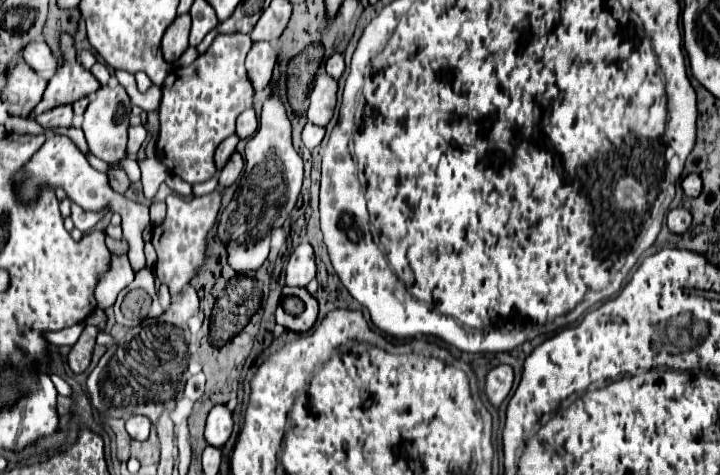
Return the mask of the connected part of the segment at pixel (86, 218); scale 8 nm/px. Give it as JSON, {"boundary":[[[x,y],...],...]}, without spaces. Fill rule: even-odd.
{"boundary":[[[71,203],[71,219],[75,223],[75,227],[81,231],[81,233],[89,233],[95,223],[103,217],[103,213],[89,213],[89,211],[83,211],[81,207],[77,207],[75,203]]]}

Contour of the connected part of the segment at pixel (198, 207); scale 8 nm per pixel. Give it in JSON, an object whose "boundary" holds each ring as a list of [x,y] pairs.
{"boundary":[[[213,191],[203,197],[193,197],[191,201],[181,199],[179,195],[167,197],[167,217],[153,229],[153,247],[157,251],[155,279],[169,287],[171,297],[179,297],[181,291],[191,283],[193,277],[201,271],[207,259],[207,237],[209,231],[217,225],[221,213],[221,191]]]}

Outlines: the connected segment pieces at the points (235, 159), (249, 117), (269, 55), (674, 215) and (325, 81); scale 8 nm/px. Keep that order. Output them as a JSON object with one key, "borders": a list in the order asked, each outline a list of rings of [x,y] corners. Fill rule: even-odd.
{"borders":[[[[233,153],[231,159],[227,161],[227,165],[219,173],[219,187],[233,185],[237,181],[237,177],[241,175],[241,171],[243,171],[243,159],[239,153]]],[[[247,109],[243,115],[239,115],[237,119],[237,131],[235,131],[241,139],[247,139],[255,133],[255,111]]],[[[253,43],[249,55],[247,55],[247,75],[249,81],[253,81],[253,91],[259,93],[263,91],[273,73],[273,65],[277,59],[277,51],[269,43]]],[[[683,207],[673,209],[667,215],[667,227],[673,233],[679,233],[681,235],[681,233],[685,233],[689,229],[689,225],[691,225],[691,213],[687,209],[683,209]]],[[[325,73],[319,75],[315,79],[309,99],[311,99],[309,109],[307,109],[309,123],[319,125],[319,127],[327,127],[327,123],[333,117],[335,103],[337,103],[337,81]]]]}

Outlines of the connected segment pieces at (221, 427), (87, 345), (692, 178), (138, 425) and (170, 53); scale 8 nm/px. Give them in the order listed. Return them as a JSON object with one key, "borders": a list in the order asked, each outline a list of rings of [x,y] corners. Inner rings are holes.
{"borders":[[[[215,405],[207,417],[205,439],[213,447],[223,447],[233,431],[233,411],[227,405]]],[[[85,325],[79,341],[73,345],[73,349],[71,349],[71,353],[69,353],[69,367],[71,367],[75,373],[81,373],[81,371],[87,369],[87,365],[89,365],[89,361],[91,361],[93,347],[95,347],[97,333],[99,333],[99,327],[95,327],[95,325]]],[[[689,173],[689,175],[681,181],[681,187],[683,187],[683,191],[685,191],[687,197],[699,197],[699,193],[701,193],[701,189],[703,189],[703,181],[701,181],[701,177],[699,177],[697,173]]],[[[133,415],[133,417],[129,417],[129,419],[127,419],[125,427],[127,427],[127,433],[131,435],[131,439],[137,439],[137,441],[147,441],[149,431],[151,431],[151,421],[149,421],[147,417]]],[[[185,13],[185,15],[179,15],[171,25],[169,29],[165,31],[163,35],[163,41],[161,41],[161,51],[163,51],[163,57],[167,63],[177,63],[179,57],[187,51],[189,47],[189,31],[191,31],[191,17]]]]}

